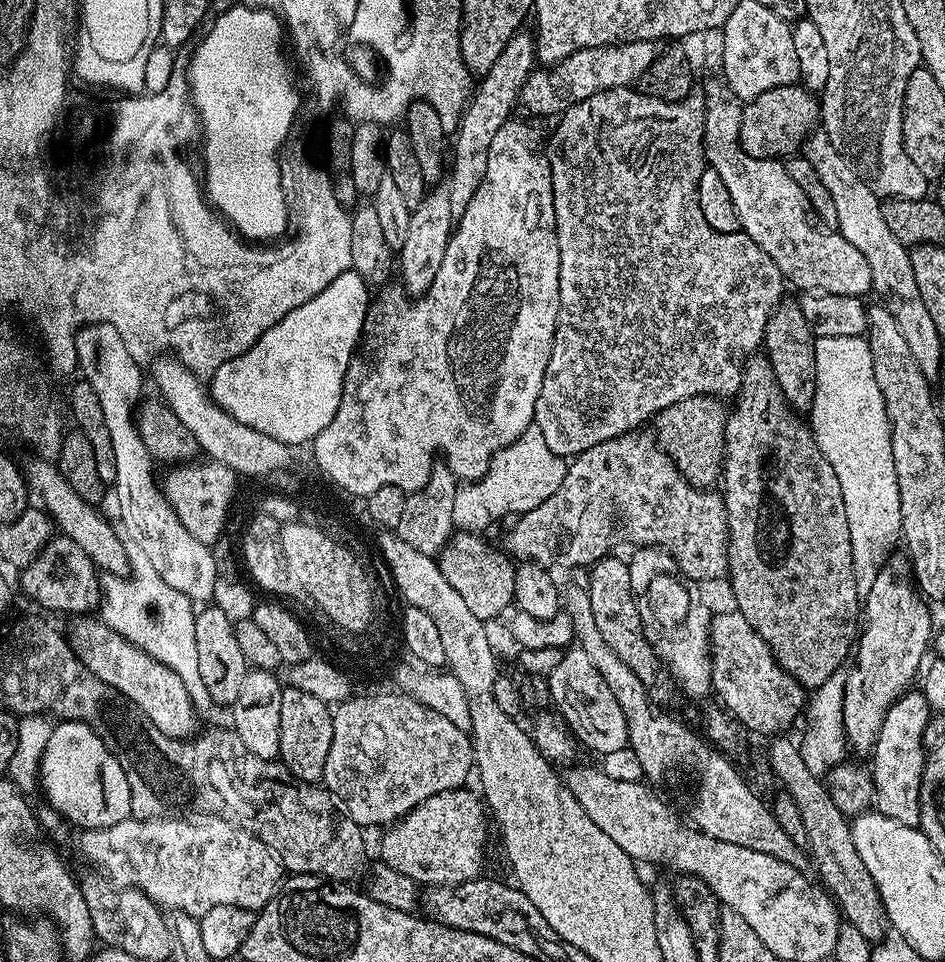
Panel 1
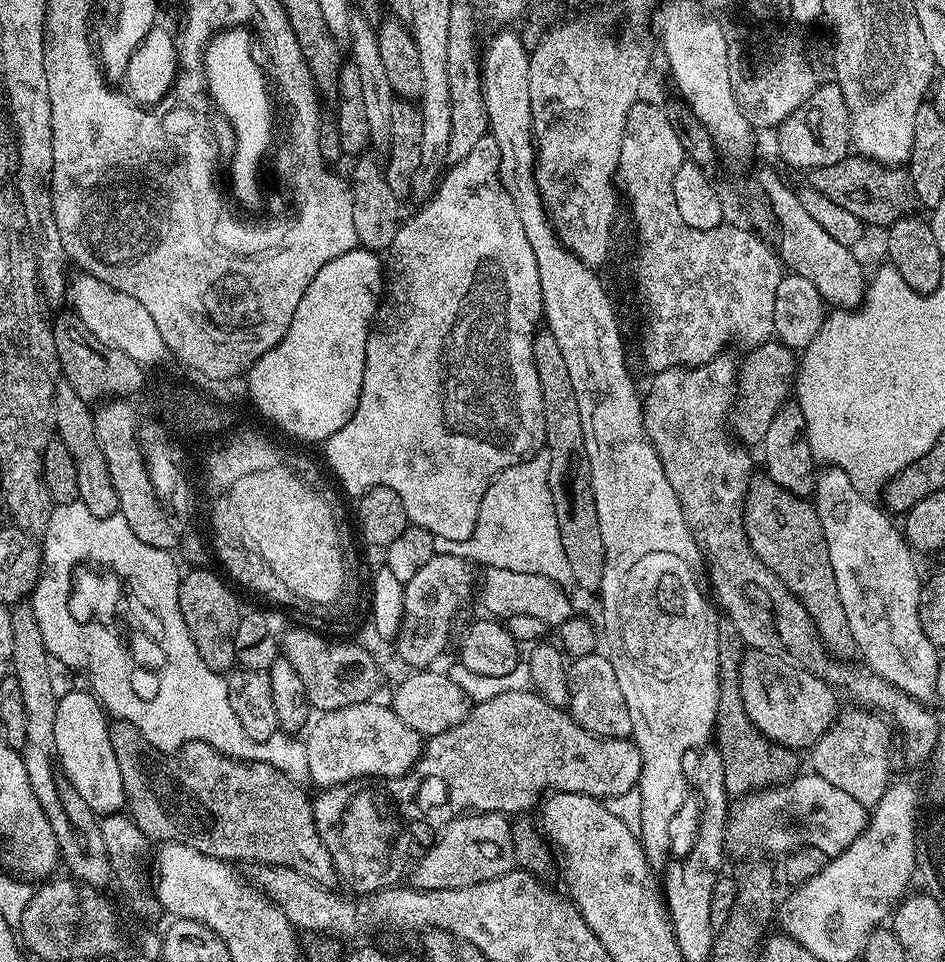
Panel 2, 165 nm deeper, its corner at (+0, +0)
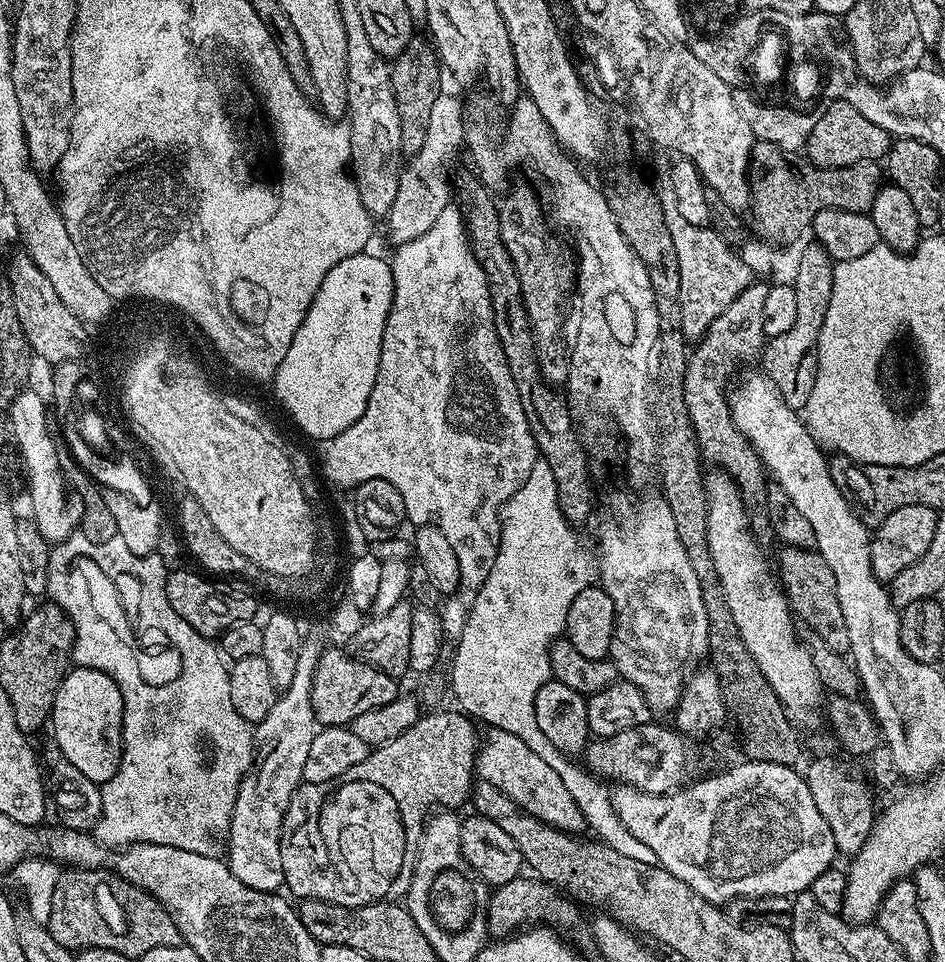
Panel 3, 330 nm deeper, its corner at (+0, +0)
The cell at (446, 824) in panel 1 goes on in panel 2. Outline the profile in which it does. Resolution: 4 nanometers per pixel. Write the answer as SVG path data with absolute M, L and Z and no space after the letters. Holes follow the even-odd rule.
M477 812L459 816L457 820L452 820L444 825L443 832L421 851L424 853L418 856L415 863L411 865L411 887L419 888L421 892L426 890L450 890L451 888L477 884L483 880L493 880L515 869L518 864L516 841L513 825L508 825L508 820L507 815L498 812Z

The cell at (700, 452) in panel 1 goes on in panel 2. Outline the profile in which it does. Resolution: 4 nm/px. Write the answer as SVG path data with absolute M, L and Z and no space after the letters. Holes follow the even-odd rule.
M770 339L764 344L751 349L747 353L745 360L741 359L738 364L738 399L730 413L730 428L734 433L735 439L745 446L763 445L766 426L770 426L770 418L779 410L781 404L789 399L790 393L794 388L794 381L798 376L798 356L793 349Z

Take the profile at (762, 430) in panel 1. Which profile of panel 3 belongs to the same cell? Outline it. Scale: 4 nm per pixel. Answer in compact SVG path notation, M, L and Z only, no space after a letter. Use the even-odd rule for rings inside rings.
M781 547L780 576L783 591L797 617L800 616L816 631L815 639L830 650L841 654L850 649L850 634L846 630L846 618L842 618L842 602L838 602L838 590L834 582L834 570L826 566L826 558L807 548Z

